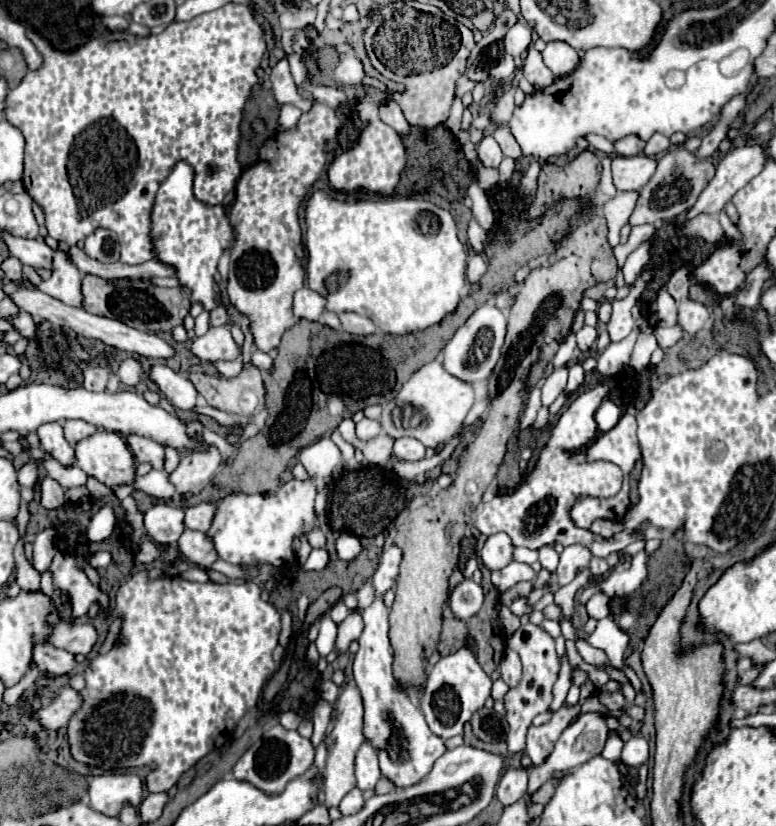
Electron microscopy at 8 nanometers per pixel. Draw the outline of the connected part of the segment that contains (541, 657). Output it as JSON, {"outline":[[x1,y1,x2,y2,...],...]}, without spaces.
{"outline":[[531,622,521,624,521,628,511,636,509,646,519,652,521,662,523,662,521,682,515,688,509,688,509,692,503,698,503,706,505,706,505,712,507,712,505,718,509,722,507,746,509,746,509,754,515,754,515,752,525,748,525,736,527,736,527,730,531,726,531,720,551,706,553,684,557,682,561,664,559,664,559,656,555,652,555,640,541,626,535,626]]}

